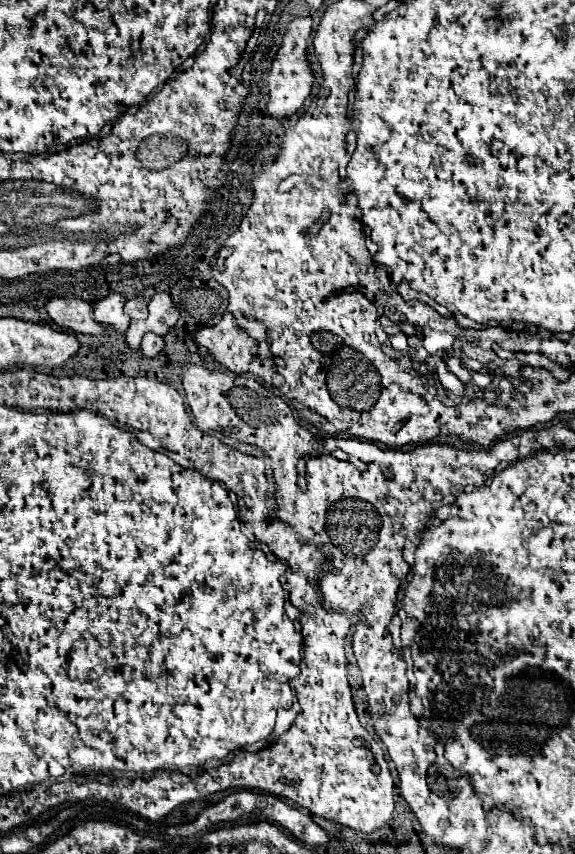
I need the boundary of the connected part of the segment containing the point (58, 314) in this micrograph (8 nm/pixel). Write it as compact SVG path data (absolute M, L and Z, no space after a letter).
M53 298L45 304L51 320L59 324L61 328L73 330L73 332L83 332L83 334L93 334L93 336L103 336L105 326L95 322L93 310L85 300L79 298Z

